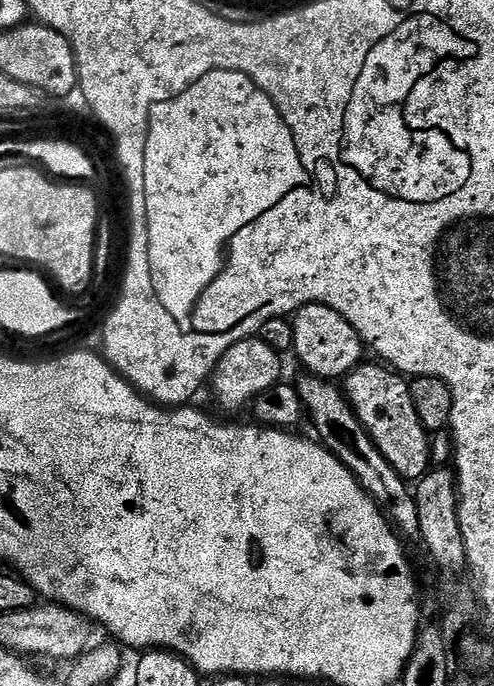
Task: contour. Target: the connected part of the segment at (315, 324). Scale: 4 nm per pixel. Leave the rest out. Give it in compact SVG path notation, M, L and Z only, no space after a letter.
M306 304L296 309L291 321L294 330L294 356L308 367L305 369L311 375L336 382L359 368L365 359L366 346L361 342L354 326L350 326L350 322L342 318L342 314L330 310L330 306Z

